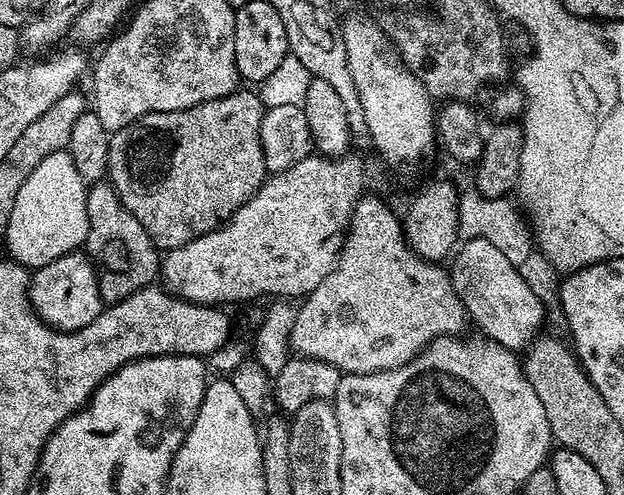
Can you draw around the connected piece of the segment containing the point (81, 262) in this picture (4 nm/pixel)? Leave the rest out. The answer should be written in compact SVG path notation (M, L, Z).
M83 250L71 251L45 267L37 267L28 280L28 300L36 316L55 331L77 331L94 317L98 317L106 304L96 284L96 269Z

